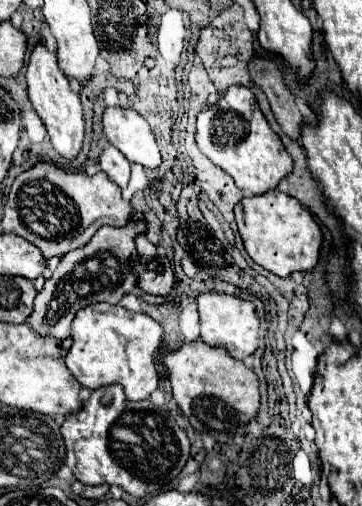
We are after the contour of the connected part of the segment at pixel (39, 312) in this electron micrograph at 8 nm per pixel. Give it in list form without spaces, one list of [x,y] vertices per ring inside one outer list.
[[[145,220],[129,222],[123,228],[111,228],[103,226],[99,228],[89,244],[83,248],[67,252],[53,276],[45,282],[43,290],[35,296],[33,314],[27,318],[33,330],[39,334],[53,334],[59,340],[71,334],[71,322],[75,314],[93,304],[93,302],[107,302],[107,304],[119,304],[119,300],[133,292],[139,284],[139,276],[135,276],[135,270],[131,268],[135,260],[135,236],[143,234],[147,228]]]

